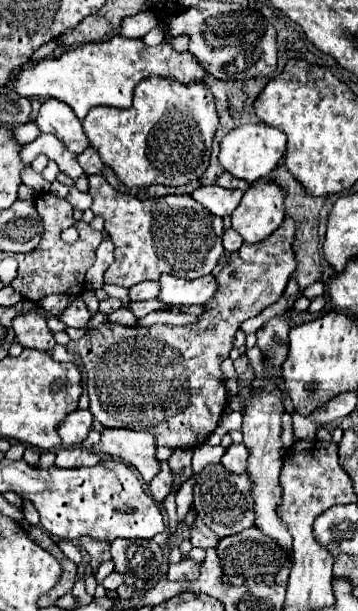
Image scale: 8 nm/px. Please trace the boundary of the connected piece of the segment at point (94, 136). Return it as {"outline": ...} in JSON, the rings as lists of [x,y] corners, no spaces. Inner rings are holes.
{"outline":[[[148,77],[140,81],[140,85],[136,87],[134,105],[130,109],[94,107],[84,117],[82,127],[90,145],[100,153],[102,161],[114,169],[116,177],[128,189],[132,187],[146,189],[156,183],[178,187],[178,185],[188,185],[192,181],[198,181],[206,171],[210,151],[212,151],[212,137],[218,127],[218,115],[214,109],[214,97],[206,83],[180,85],[174,79]]]}

